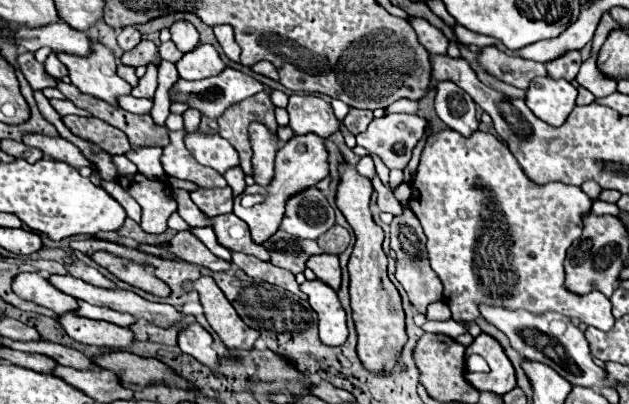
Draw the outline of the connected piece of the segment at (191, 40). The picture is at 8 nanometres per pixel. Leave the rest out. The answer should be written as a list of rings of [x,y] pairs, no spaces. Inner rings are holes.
[[[175,22],[171,26],[171,40],[179,48],[179,52],[187,54],[199,46],[199,32],[195,30],[193,24],[187,22]]]

